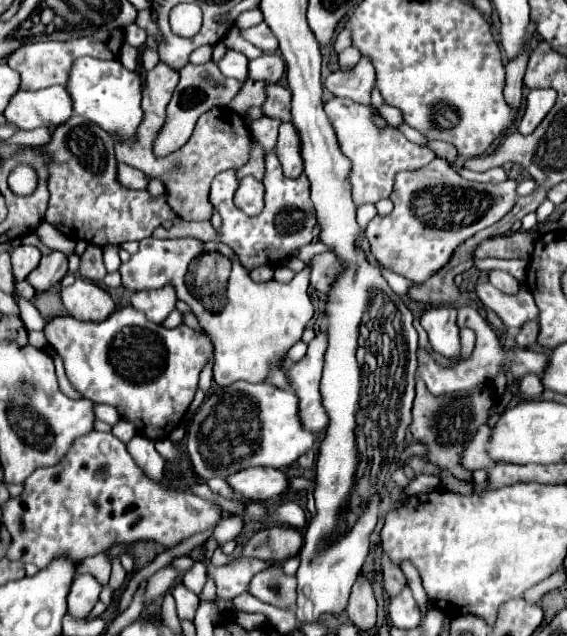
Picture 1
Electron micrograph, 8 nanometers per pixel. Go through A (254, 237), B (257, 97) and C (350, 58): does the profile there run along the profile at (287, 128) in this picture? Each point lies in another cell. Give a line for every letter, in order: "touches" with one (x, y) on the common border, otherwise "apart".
A: touches (282, 168)
B: apart
C: apart

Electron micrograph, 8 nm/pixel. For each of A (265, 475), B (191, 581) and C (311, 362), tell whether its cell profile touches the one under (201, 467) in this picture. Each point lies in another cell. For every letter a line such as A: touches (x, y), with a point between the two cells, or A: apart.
A: touches (256, 466)
B: apart
C: touches (298, 412)

